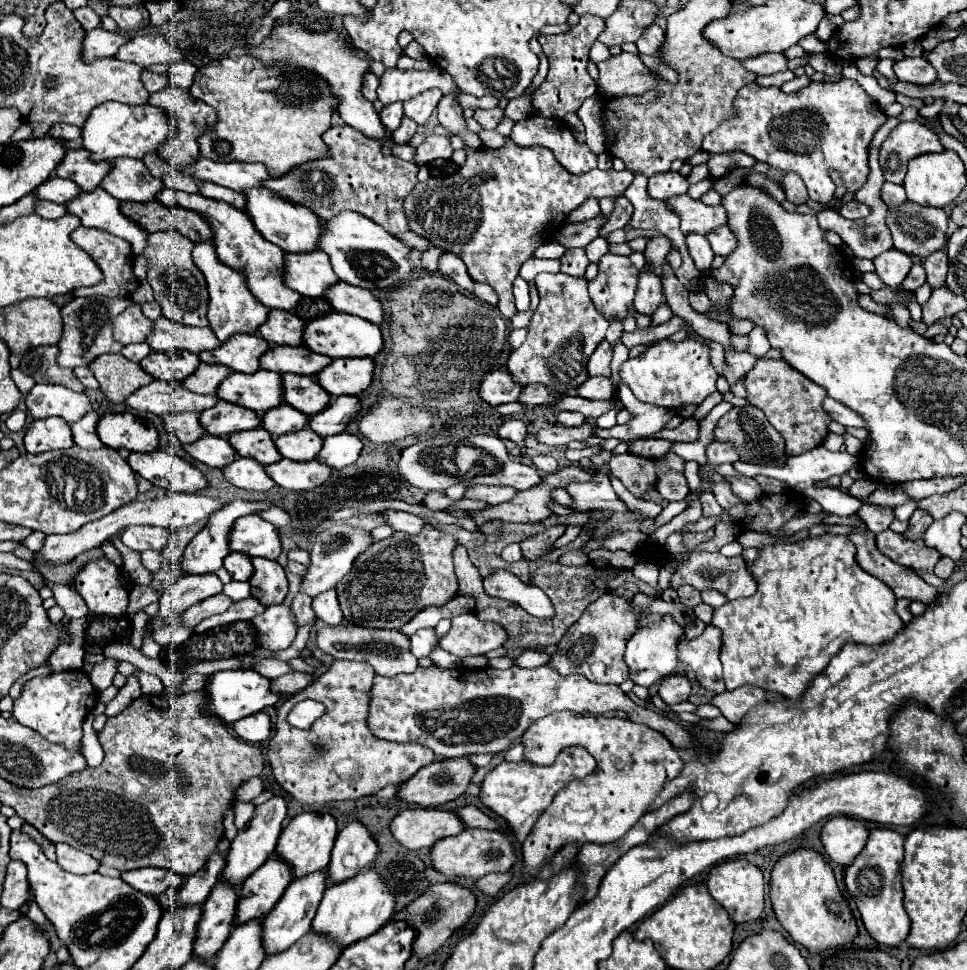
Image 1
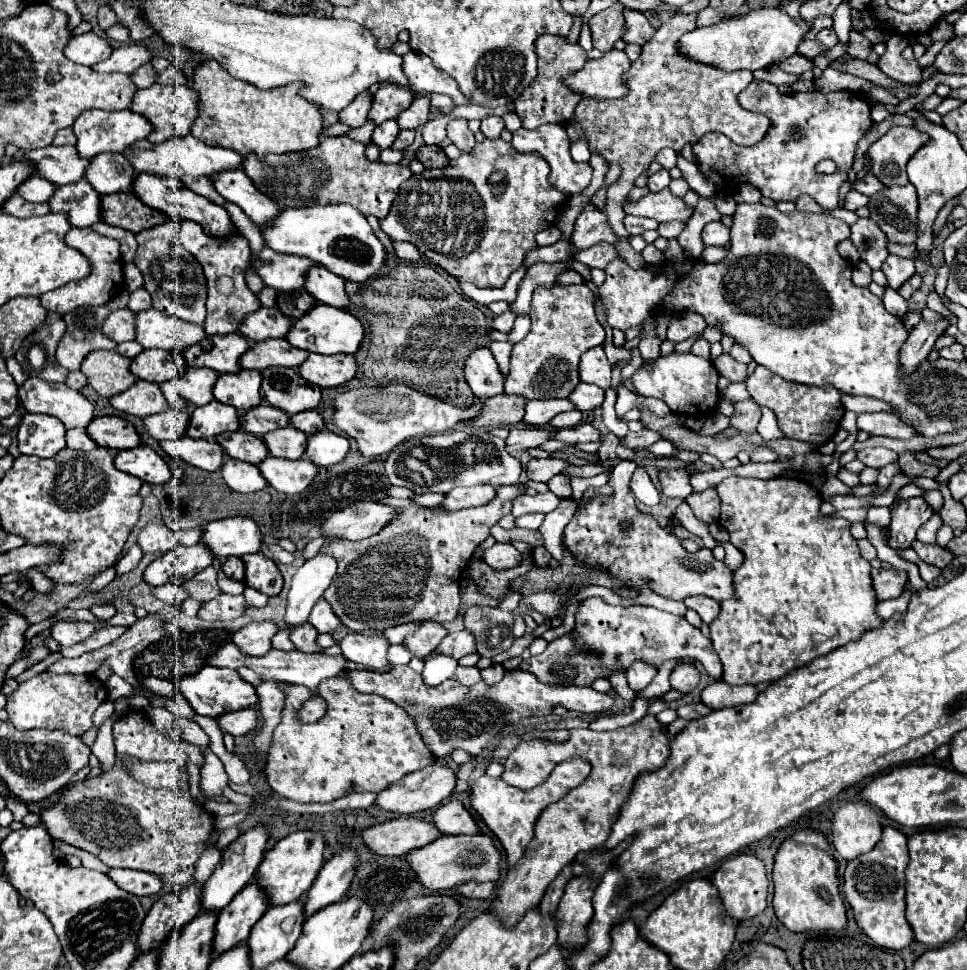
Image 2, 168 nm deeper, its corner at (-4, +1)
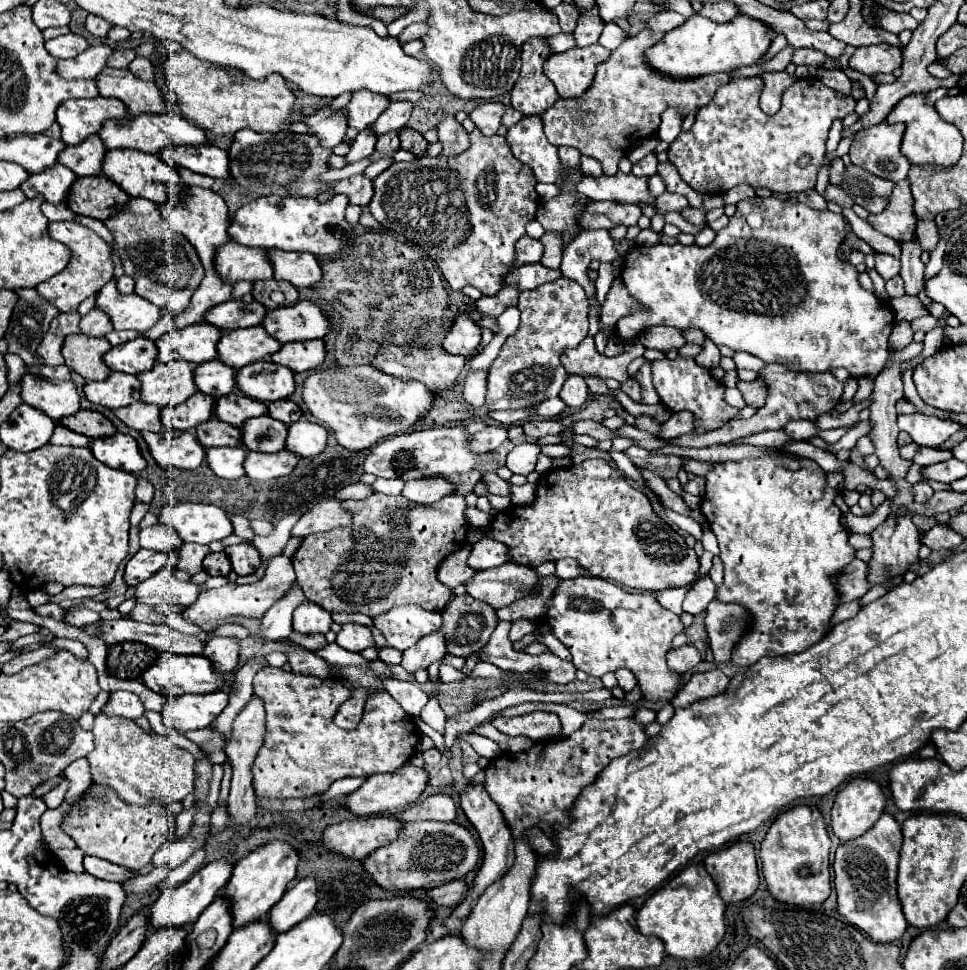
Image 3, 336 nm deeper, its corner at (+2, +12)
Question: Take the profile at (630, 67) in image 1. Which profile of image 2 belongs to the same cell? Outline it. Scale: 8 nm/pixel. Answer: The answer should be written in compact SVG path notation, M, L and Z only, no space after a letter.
M612 49L600 59L586 61L586 65L564 77L562 83L582 97L590 99L618 99L628 89L622 83L622 75L630 69L630 61L624 51Z

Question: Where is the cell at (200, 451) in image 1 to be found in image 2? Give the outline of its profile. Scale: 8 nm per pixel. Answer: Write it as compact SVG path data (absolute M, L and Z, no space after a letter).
M180 437L176 441L162 441L160 447L174 459L184 461L204 471L218 471L224 463L222 447L212 439Z

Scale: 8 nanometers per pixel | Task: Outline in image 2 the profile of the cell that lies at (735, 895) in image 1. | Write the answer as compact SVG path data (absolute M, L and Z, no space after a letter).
M742 853L736 857L726 859L718 871L712 877L712 885L718 889L720 899L728 911L728 915L736 921L742 919L752 919L754 915L762 913L766 909L766 895L768 895L768 879L766 879L766 869L760 859L754 855Z

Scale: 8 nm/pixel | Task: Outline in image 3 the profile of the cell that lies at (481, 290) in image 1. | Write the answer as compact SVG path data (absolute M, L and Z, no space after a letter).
M522 236L516 244L516 260L514 260L510 270L532 264L532 262L540 262L542 252L544 252L544 246L540 240L534 240L530 236Z

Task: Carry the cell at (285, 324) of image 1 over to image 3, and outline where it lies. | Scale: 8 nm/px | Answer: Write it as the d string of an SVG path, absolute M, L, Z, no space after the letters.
M230 300L224 304L214 306L206 314L206 322L222 328L222 330L236 330L236 328L248 328L262 324L266 316L266 308L260 302L242 302L242 300Z

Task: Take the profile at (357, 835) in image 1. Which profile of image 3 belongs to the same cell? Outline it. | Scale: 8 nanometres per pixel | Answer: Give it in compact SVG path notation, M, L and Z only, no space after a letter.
M314 876L298 880L286 896L270 910L268 920L276 932L286 932L306 916L312 914L314 906L318 904L318 880Z

